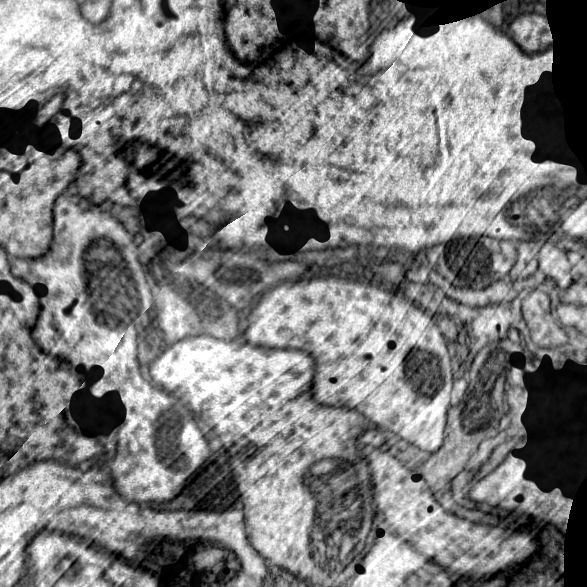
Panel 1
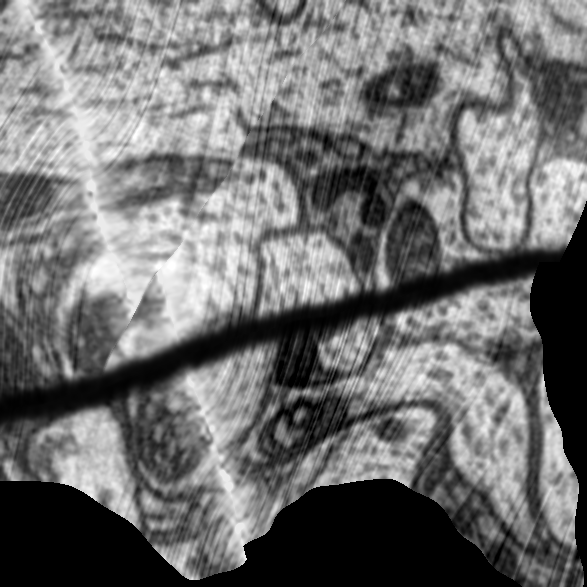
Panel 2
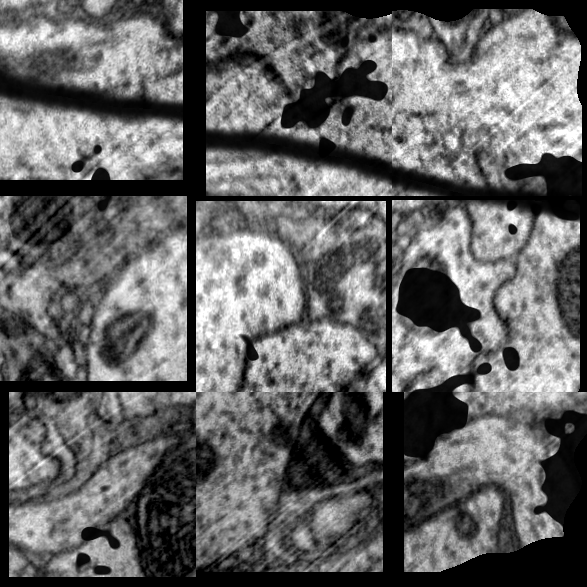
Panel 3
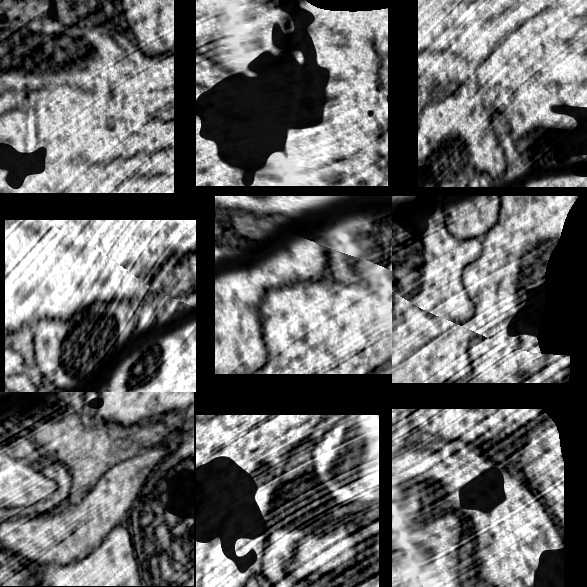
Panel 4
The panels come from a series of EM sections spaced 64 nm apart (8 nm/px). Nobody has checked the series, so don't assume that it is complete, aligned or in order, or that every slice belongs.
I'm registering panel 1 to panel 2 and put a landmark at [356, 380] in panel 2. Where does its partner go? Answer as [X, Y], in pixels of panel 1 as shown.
[116, 509]

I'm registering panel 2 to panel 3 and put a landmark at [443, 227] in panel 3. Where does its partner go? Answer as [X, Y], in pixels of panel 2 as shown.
[438, 190]

